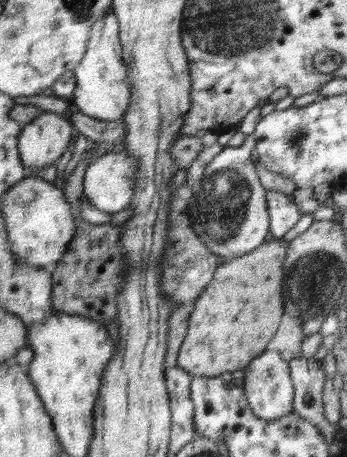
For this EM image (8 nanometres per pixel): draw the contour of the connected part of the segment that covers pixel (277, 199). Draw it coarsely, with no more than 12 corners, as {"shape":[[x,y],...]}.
{"shape":[[265,190],[269,231],[283,236],[302,218],[292,195]]}

